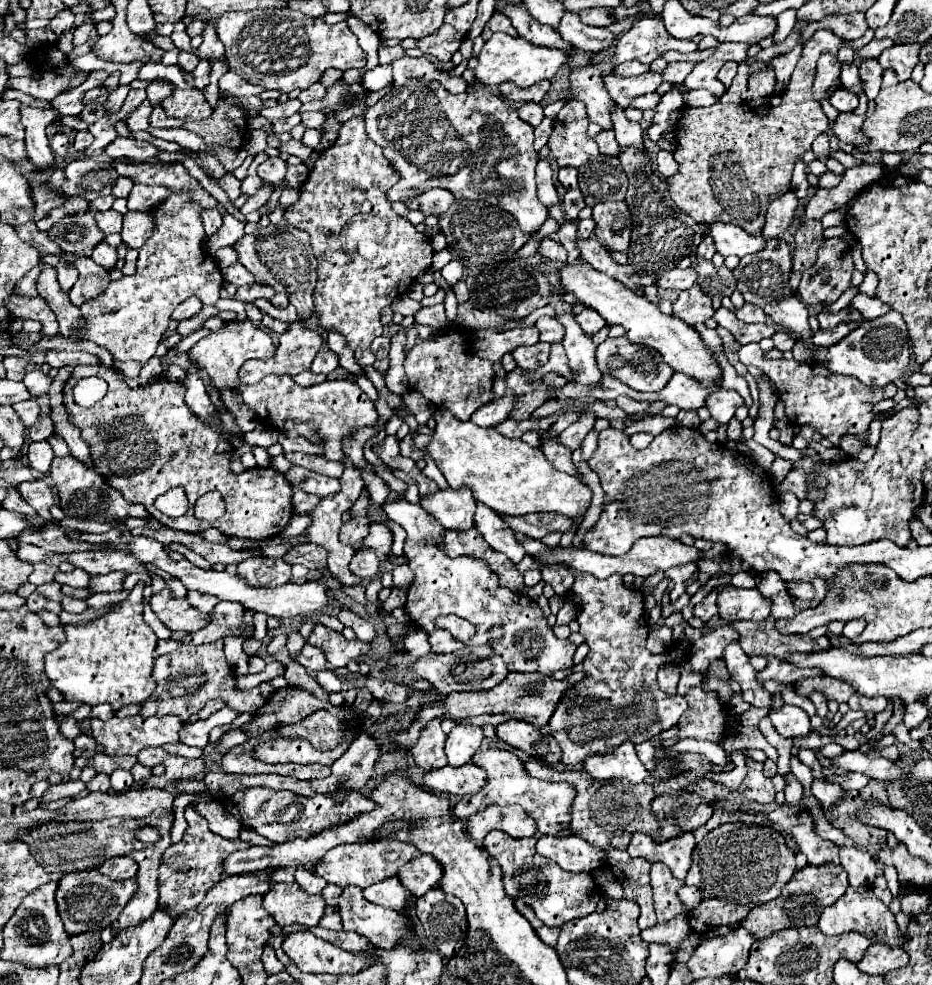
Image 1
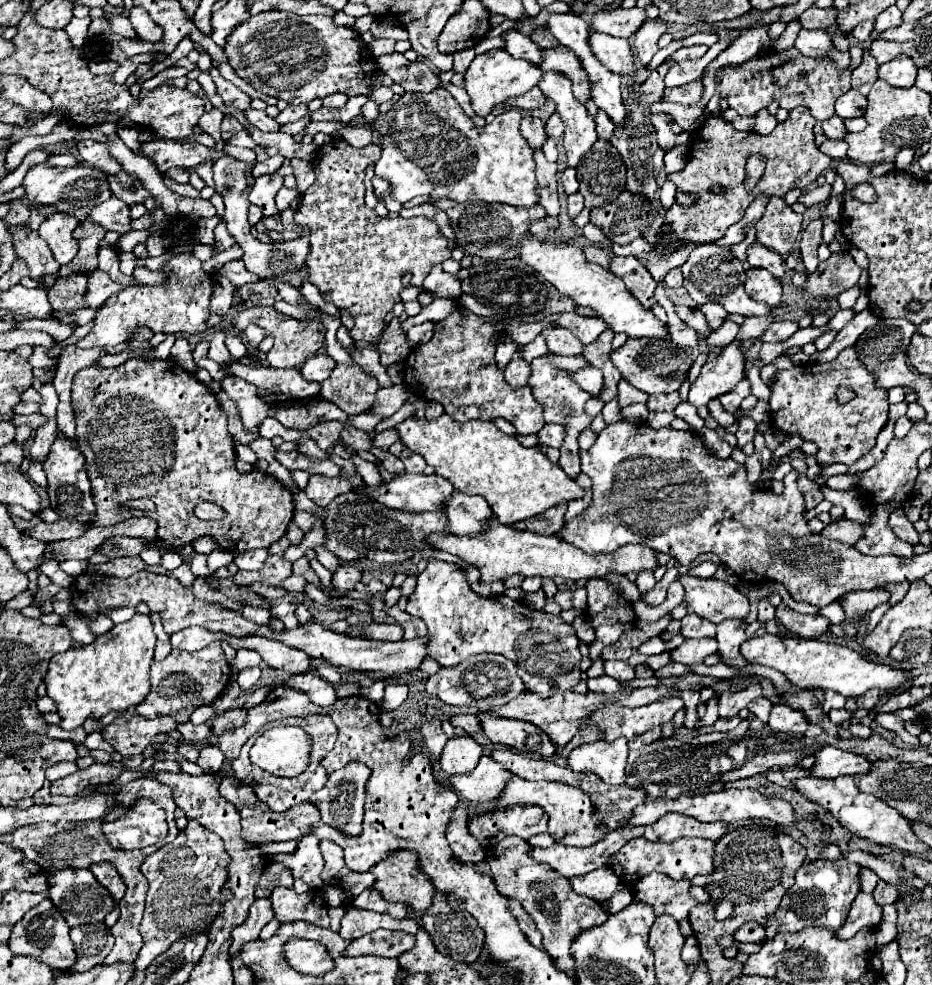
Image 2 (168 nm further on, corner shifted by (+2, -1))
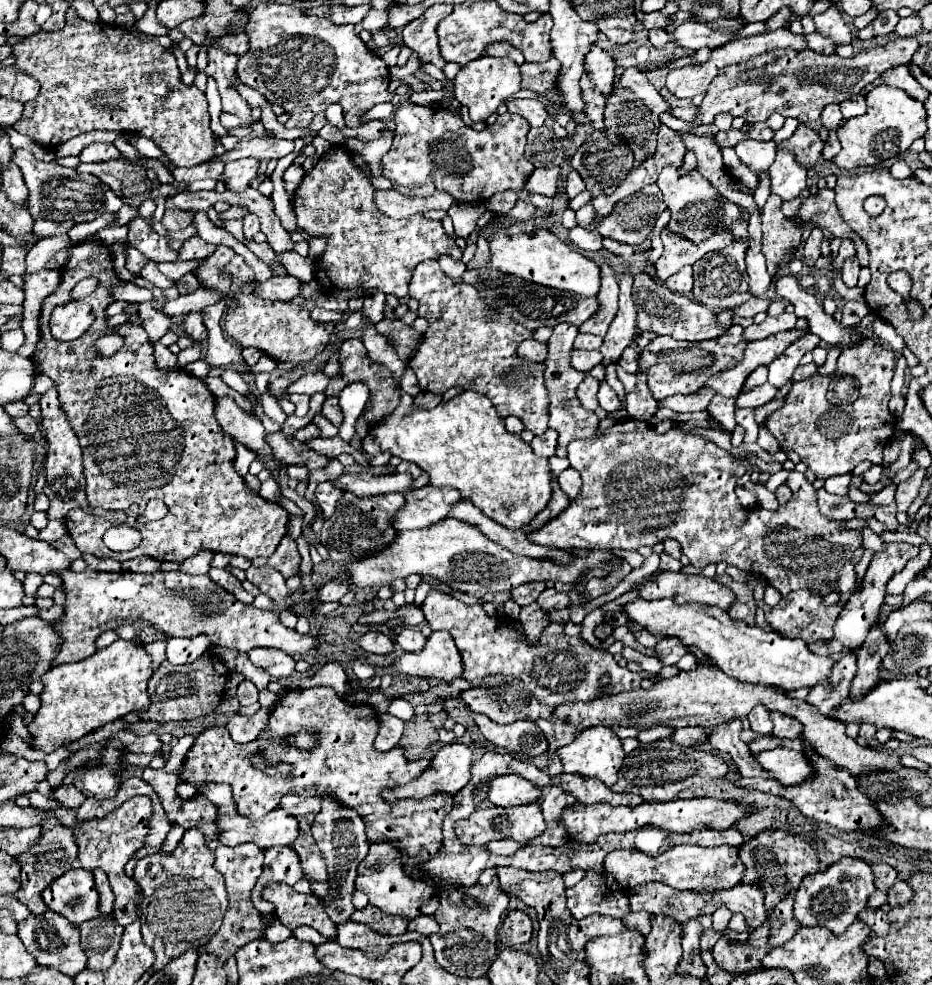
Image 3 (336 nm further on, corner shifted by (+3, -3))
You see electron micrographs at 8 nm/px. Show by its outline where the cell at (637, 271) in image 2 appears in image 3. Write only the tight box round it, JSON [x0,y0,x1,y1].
[633,272,723,342]

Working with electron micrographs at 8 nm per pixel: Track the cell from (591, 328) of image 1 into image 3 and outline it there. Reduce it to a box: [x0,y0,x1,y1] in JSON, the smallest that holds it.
[575,332,603,350]

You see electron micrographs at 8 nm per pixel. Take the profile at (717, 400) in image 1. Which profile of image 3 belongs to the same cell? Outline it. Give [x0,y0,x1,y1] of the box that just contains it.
[735,384,777,408]

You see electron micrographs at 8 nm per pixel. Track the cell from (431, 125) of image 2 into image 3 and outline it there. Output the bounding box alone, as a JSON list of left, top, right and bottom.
[381,102,535,202]

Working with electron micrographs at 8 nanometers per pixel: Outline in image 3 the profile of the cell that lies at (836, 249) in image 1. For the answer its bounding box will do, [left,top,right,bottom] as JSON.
[841,256,859,288]

